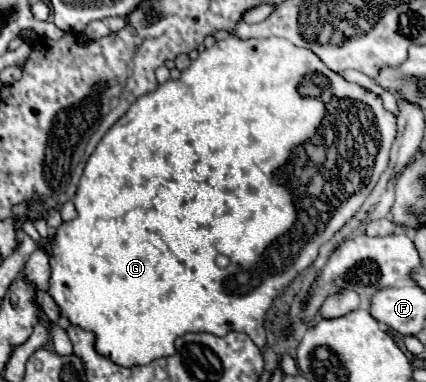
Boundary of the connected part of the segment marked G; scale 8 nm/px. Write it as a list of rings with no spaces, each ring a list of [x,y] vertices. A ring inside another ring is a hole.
[[[230,36],[230,38],[226,38],[226,40],[218,40],[212,48],[206,48],[206,50],[180,74],[178,80],[168,80],[168,82],[160,84],[158,90],[140,96],[140,98],[128,108],[128,112],[126,112],[126,114],[104,134],[104,138],[98,142],[94,154],[92,154],[92,156],[88,158],[88,162],[86,162],[84,174],[82,174],[80,184],[78,184],[78,192],[76,192],[76,210],[78,210],[78,216],[76,216],[74,220],[70,220],[70,222],[64,222],[64,224],[56,230],[56,240],[54,240],[54,244],[52,244],[54,256],[50,258],[50,268],[52,268],[50,296],[52,296],[52,298],[56,300],[56,304],[60,306],[60,314],[66,316],[72,324],[76,324],[76,326],[80,326],[80,328],[84,328],[84,330],[96,332],[96,350],[98,350],[98,354],[108,356],[112,362],[116,362],[116,364],[120,364],[120,366],[150,364],[150,362],[156,360],[156,358],[172,356],[172,354],[174,354],[174,342],[176,342],[176,338],[182,336],[182,334],[186,334],[186,332],[208,332],[208,334],[214,334],[214,336],[224,336],[224,334],[228,334],[230,330],[246,332],[258,348],[264,348],[264,346],[266,346],[264,316],[266,316],[268,308],[272,306],[274,298],[276,298],[278,294],[282,294],[284,288],[290,286],[290,282],[292,282],[302,270],[306,270],[306,268],[316,260],[318,248],[320,248],[326,240],[330,240],[330,238],[358,212],[358,208],[364,204],[366,196],[372,192],[372,188],[376,186],[380,174],[382,174],[382,172],[386,170],[386,166],[388,166],[388,152],[390,152],[390,146],[392,146],[394,136],[396,136],[396,116],[394,116],[392,112],[388,112],[388,110],[382,106],[382,100],[380,100],[372,90],[368,90],[368,88],[364,88],[364,86],[360,86],[360,84],[348,82],[348,80],[344,80],[340,74],[332,72],[328,66],[324,66],[324,62],[322,62],[312,50],[308,50],[308,48],[298,48],[298,46],[290,44],[290,42],[284,40],[284,38],[248,38],[248,40],[242,40],[242,38],[238,38],[238,36]],[[326,114],[330,114],[330,120],[334,120],[332,116],[340,116],[340,122],[342,122],[342,124],[340,124],[340,130],[338,130],[336,134],[332,134],[328,160],[324,160],[324,164],[320,164],[320,166],[322,166],[320,170],[310,170],[310,168],[306,168],[306,166],[316,166],[316,164],[310,164],[310,162],[304,164],[302,160],[298,160],[298,152],[296,152],[296,150],[298,150],[298,146],[304,146],[308,140],[312,140],[312,138],[318,134],[318,130],[320,130],[322,120],[326,118]],[[220,254],[230,260],[230,264],[228,264],[226,268],[218,268],[218,266],[216,266],[216,258],[218,258]]]

